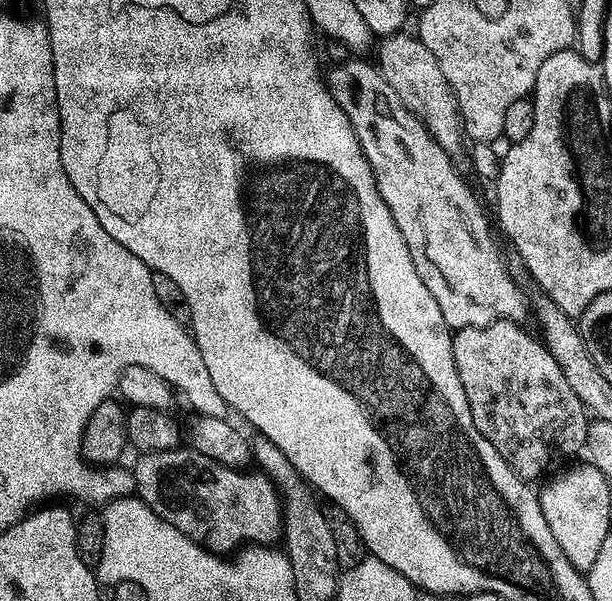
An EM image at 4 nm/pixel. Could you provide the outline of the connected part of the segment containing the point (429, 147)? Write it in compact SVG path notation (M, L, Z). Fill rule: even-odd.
M350 58L354 60L346 60L343 62L343 64L338 64L335 66L334 69L331 70L331 72L328 72L328 87L330 89L330 93L332 94L332 98L336 98L336 102L340 106L340 110L344 110L344 114L348 114L348 122L352 122L352 130L354 131L353 136L358 139L360 142L360 146L364 150L364 154L368 158L368 162L372 166L372 170L374 171L374 177L376 178L378 182L378 188L381 190L382 197L384 198L386 205L388 206L388 210L392 214L392 218L396 222L396 226L400 226L400 234L404 234L404 242L408 246L408 250L412 254L412 262L416 266L416 274L420 274L420 282L424 282L424 286L428 286L428 294L432 294L432 298L436 298L436 306L440 306L440 314L444 318L444 322L448 325L448 327L452 330L457 330L459 328L472 328L475 326L481 326L491 320L512 320L517 321L519 319L518 315L521 314L522 311L527 311L528 304L526 301L526 304L524 301L522 301L522 292L520 289L517 288L516 285L514 285L514 280L512 277L510 277L510 272L508 269L506 269L506 264L504 261L502 261L502 256L500 253L498 253L498 248L496 245L494 245L494 236L492 233L490 233L490 222L492 226L492 220L490 217L490 220L488 217L486 217L486 212L484 209L482 209L482 204L480 201L477 200L476 197L474 197L474 192L472 189L469 188L468 185L465 184L464 181L462 181L462 176L460 173L457 172L456 169L454 169L455 161L445 152L438 143L436 143L432 137L430 137L430 131L424 127L422 123L418 121L416 117L412 115L412 113L406 109L404 106L404 102L401 100L401 98L396 94L396 90L392 90L392 86L388 86L388 82L385 80L385 78L382 76L381 71L373 63L370 64L368 61L366 61L366 58Z

